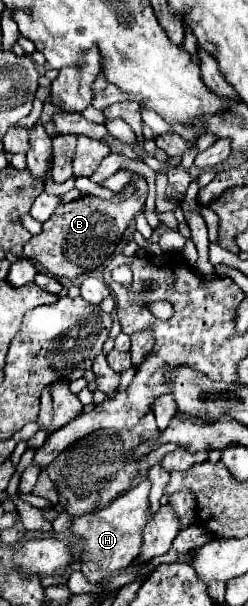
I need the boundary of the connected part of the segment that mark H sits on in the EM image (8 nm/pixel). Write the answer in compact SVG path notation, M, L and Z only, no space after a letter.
M145 479L137 487L119 495L107 507L97 509L89 515L75 517L71 531L85 543L81 551L81 571L91 583L101 583L113 571L129 567L131 561L141 553L143 529L155 517L155 513L151 513L149 509L149 489L151 481Z

